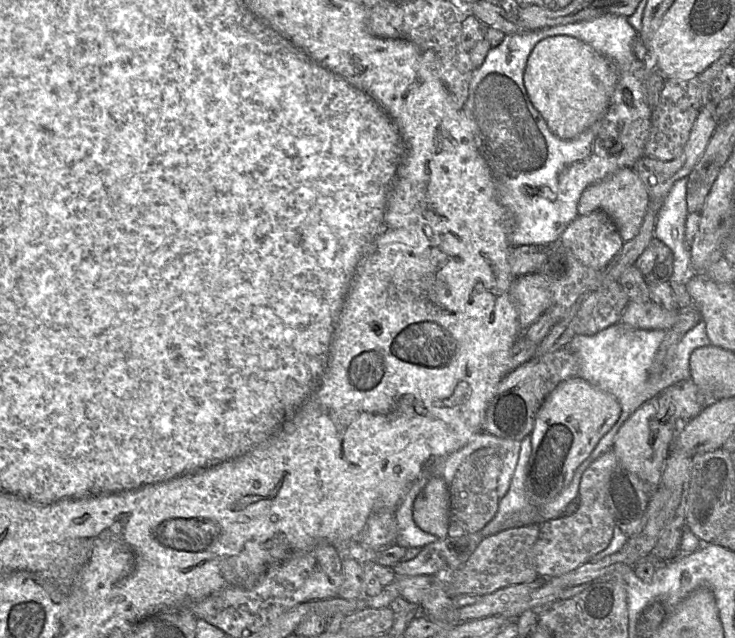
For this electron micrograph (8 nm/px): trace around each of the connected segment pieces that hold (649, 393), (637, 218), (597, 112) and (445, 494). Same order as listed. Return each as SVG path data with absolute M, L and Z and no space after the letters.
M704 320L686 331L677 345L677 351L667 370L650 377L650 368L664 340L666 330L646 330L615 323L592 335L577 335L569 343L580 363L579 377L610 393L620 406L624 417L633 413L644 402L655 398L669 386L691 377L690 355L699 348L710 345Z
M622 168L585 188L578 201L578 214L587 215L596 210L606 212L614 221L621 239L629 242L637 235L648 205L649 195L641 179L632 168Z
M551 36L537 43L528 57L523 76L532 105L546 121L550 131L562 140L576 138L604 115L618 80L618 68L611 60L589 44L569 36Z
M431 476L413 504L413 519L423 531L446 538L449 527L449 485L439 476Z

